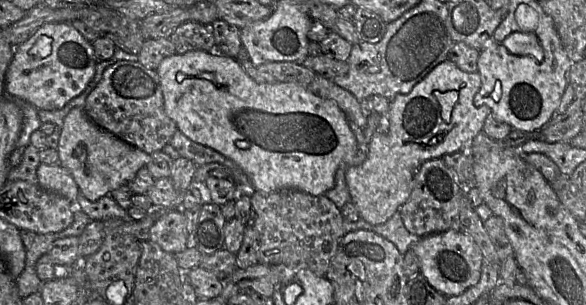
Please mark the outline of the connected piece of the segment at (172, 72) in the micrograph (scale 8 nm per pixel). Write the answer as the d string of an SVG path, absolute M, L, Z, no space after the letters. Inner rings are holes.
M218 51L175 53L164 58L156 72L163 92L165 113L175 122L178 131L190 140L210 147L236 163L249 179L251 185L249 191L271 193L284 189L293 189L315 196L325 195L335 186L336 173L340 168L359 164L363 160L363 157L360 158L358 143L345 113L334 101L320 98L301 85L295 83L259 83L245 72L238 60L229 58Z

